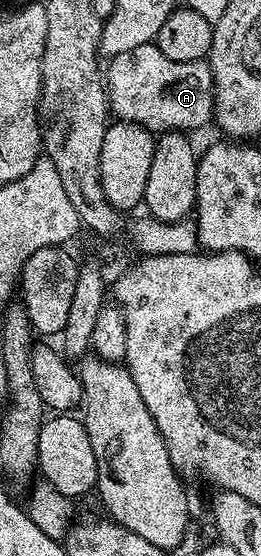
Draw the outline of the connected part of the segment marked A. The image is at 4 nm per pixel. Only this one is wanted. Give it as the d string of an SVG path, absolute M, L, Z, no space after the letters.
M151 42L147 45L139 45L128 53L112 56L108 63L109 109L118 120L146 127L154 133L162 131L193 133L196 127L205 127L211 123L213 119L213 71L205 59L171 61L171 57L163 57L156 42Z

